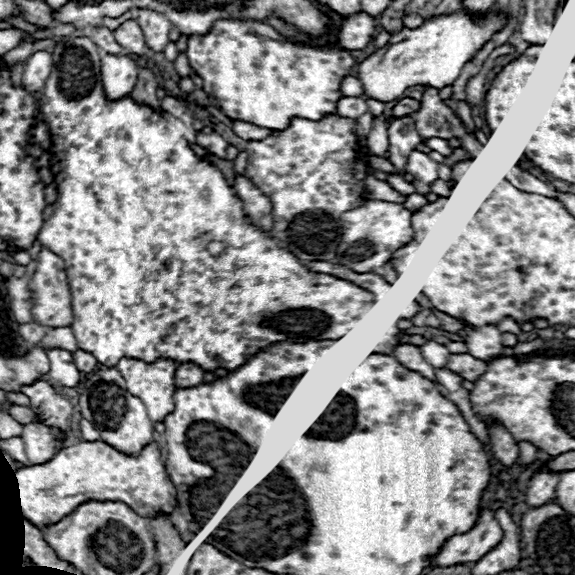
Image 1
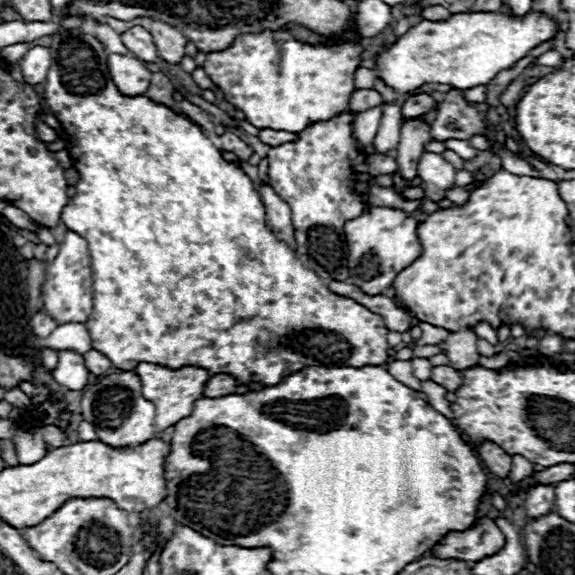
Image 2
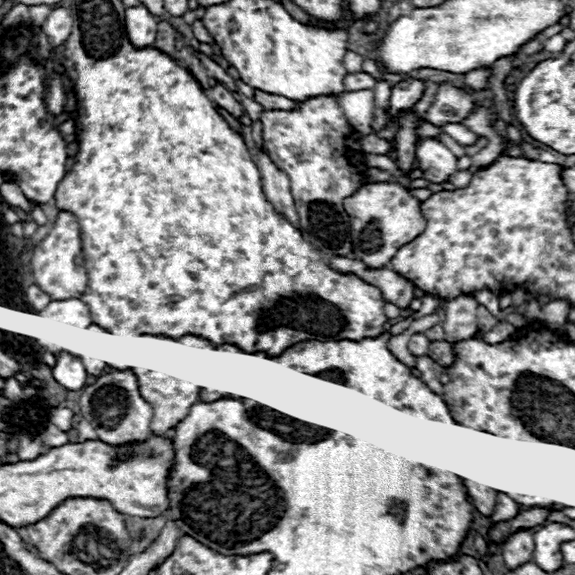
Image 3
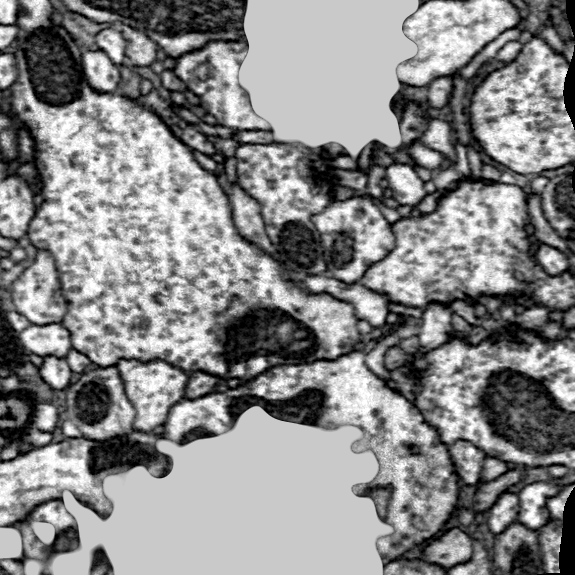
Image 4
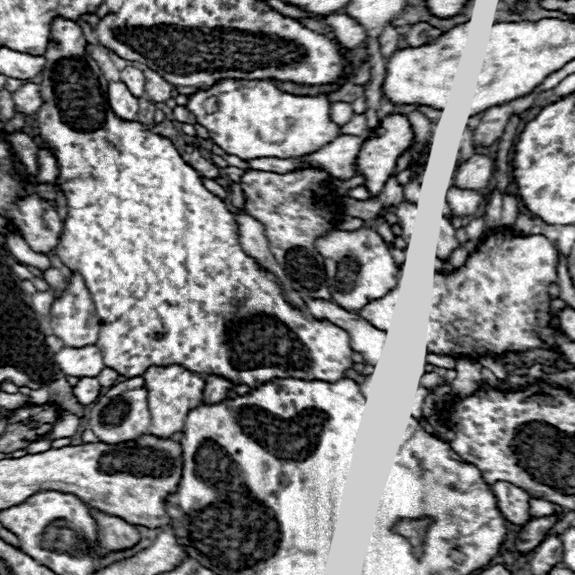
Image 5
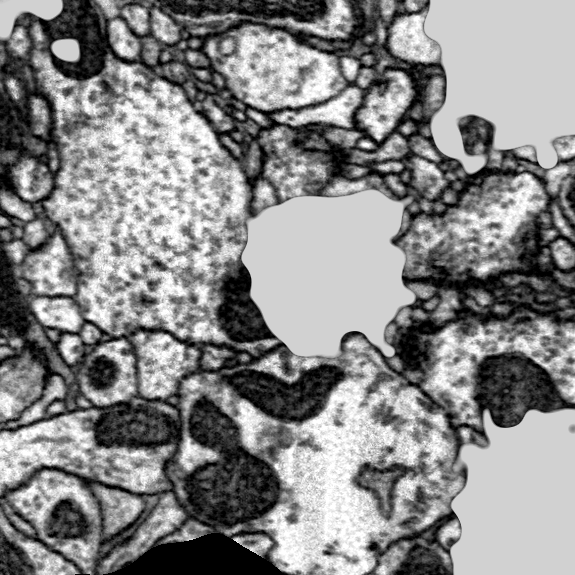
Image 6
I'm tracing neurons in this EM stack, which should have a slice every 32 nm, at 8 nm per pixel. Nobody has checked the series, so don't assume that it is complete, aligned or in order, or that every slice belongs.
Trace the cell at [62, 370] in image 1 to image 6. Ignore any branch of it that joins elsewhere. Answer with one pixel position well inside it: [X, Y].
[71, 347]

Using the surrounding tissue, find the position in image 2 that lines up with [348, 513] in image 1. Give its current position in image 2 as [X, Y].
[324, 491]

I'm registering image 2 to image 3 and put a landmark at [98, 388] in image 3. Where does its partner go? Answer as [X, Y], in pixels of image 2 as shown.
[102, 388]

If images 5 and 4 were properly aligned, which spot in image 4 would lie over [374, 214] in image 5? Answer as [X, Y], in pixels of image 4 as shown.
[364, 181]

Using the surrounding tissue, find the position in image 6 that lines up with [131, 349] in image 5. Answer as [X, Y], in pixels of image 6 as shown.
[113, 308]

